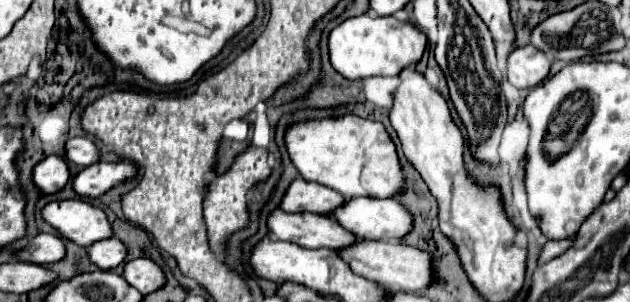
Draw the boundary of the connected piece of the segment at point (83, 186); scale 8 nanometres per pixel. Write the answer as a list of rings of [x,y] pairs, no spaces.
[[[96,162],[82,168],[74,178],[74,190],[86,198],[100,198],[114,186],[136,178],[138,168],[130,162]]]

